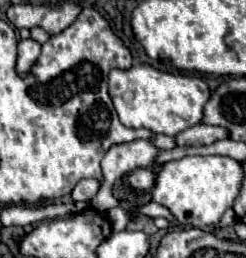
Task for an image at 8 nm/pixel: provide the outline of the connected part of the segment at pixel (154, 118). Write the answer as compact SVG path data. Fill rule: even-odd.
M138 64L130 70L112 70L108 84L114 108L124 126L148 128L154 134L166 136L176 136L178 132L200 124L204 104L210 100L210 88L202 78L160 72L148 64Z

